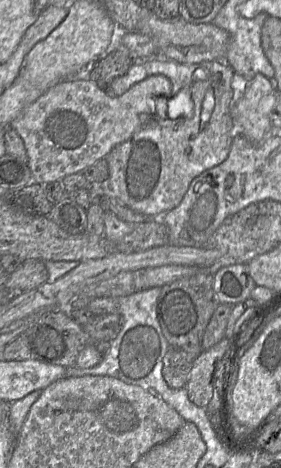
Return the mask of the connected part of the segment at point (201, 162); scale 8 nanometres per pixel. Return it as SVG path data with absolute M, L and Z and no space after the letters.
M156 56L149 60L134 62L125 75L117 77L111 82L109 93L112 96L120 96L134 84L152 75L167 77L172 83L171 94L175 94L181 88L188 86L194 103L193 114L188 118L170 119L167 116L167 97L161 97L158 102L157 113L146 116L146 121L144 121L142 127L131 138L115 146L105 158L109 168L107 188L118 201L148 217L158 216L177 207L194 178L226 160L235 135L231 108L237 98L236 84L245 87L248 83L241 77L237 77L232 67L223 60L181 64Z

